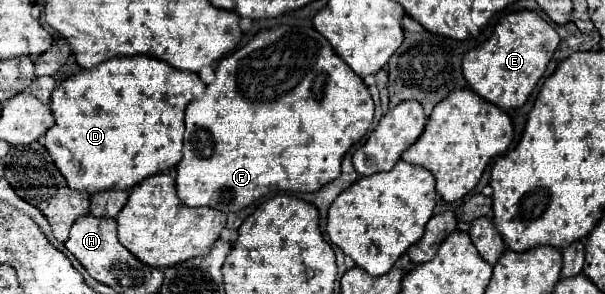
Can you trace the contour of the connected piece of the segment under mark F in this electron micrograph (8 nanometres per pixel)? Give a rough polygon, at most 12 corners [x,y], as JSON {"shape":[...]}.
{"shape":[[260,31],[186,107],[178,197],[236,213],[342,173],[368,87]]}

